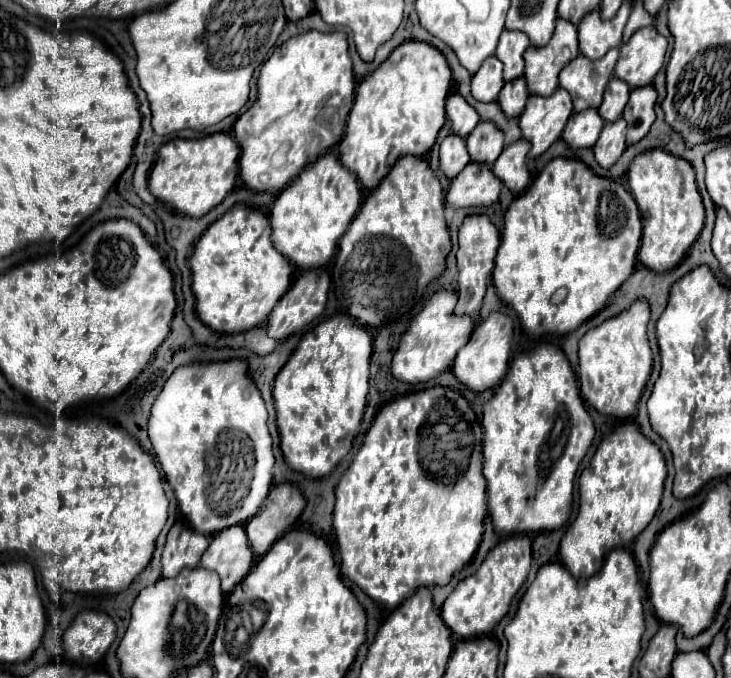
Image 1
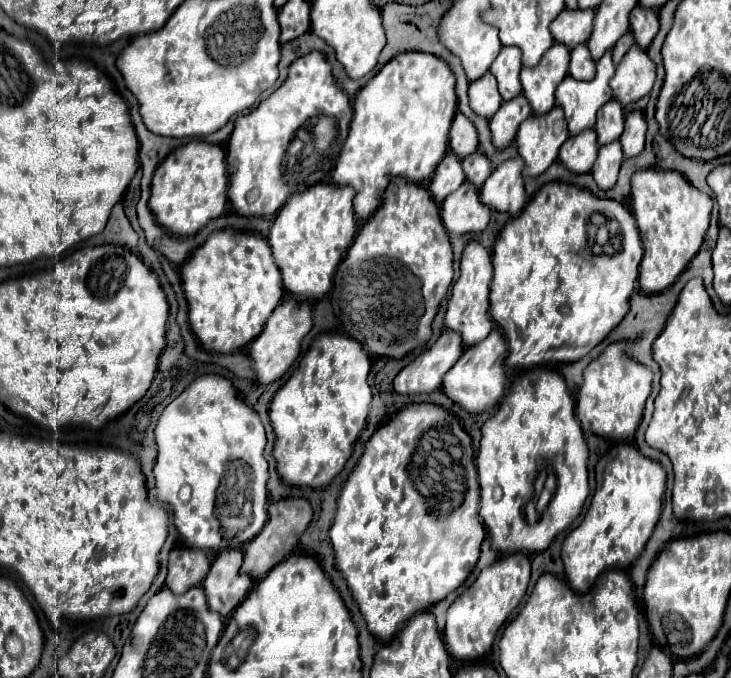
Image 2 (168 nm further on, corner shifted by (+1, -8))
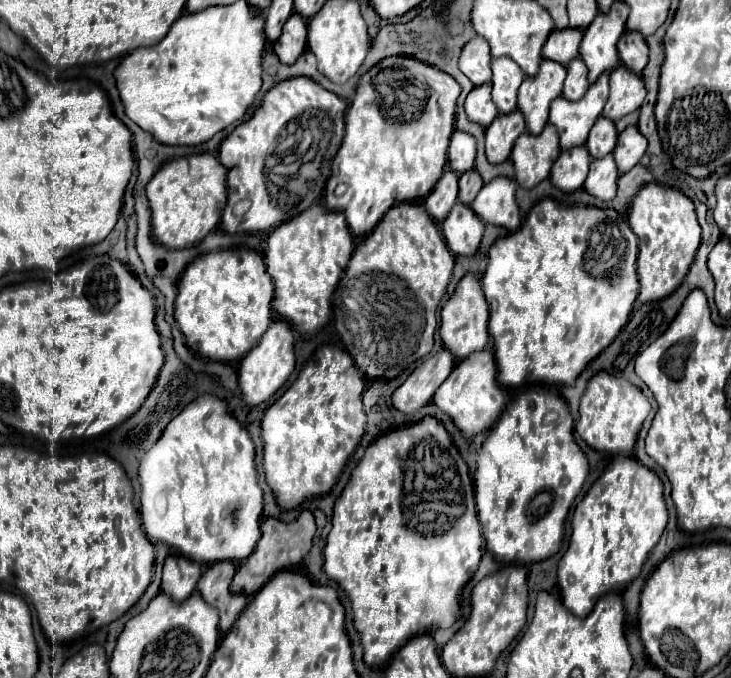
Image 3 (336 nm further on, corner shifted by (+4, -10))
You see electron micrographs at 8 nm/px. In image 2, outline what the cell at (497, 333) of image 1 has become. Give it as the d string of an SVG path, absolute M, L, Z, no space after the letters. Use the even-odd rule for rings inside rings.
M494 329L484 341L468 347L464 355L456 361L456 365L446 373L442 383L444 393L470 413L480 413L490 407L496 407L506 387L506 371L504 371L506 357L508 357L508 343L504 335L498 329Z

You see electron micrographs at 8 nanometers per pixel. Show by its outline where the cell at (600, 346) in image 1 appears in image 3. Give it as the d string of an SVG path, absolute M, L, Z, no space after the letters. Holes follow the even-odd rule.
M597 373L593 379L589 379L587 391L581 395L579 421L575 429L591 449L629 457L633 455L639 429L647 419L649 411L651 411L651 405L647 397L635 385L625 383L625 379L617 379L613 375Z

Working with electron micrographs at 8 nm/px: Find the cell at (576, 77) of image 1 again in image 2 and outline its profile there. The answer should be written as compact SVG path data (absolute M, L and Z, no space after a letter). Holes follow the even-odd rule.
M606 51L598 59L596 75L590 81L578 81L570 75L566 75L558 89L556 89L556 103L564 107L566 123L570 129L570 135L576 135L584 129L592 129L596 123L596 111L612 99L610 91L610 77L614 75L614 63L612 63L612 51Z

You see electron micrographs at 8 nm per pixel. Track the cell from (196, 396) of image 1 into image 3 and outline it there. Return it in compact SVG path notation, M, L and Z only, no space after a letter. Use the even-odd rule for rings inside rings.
M201 395L193 407L187 407L165 427L165 435L147 451L139 467L141 479L141 517L149 537L175 547L197 563L243 561L247 559L261 535L263 491L257 485L255 447L249 433L227 413L225 401Z

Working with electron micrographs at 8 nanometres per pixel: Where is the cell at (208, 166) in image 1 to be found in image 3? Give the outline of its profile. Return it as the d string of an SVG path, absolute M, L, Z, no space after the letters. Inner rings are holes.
M211 153L165 163L147 183L147 199L157 243L167 249L191 247L211 233L221 219L221 211L225 209L225 167Z

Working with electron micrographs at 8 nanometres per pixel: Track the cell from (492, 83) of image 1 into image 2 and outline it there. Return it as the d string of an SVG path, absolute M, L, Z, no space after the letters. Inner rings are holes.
M492 73L482 75L478 81L470 83L468 89L468 97L470 97L470 105L474 109L474 113L484 115L484 117L492 117L500 105L502 105L502 97L498 93L498 85Z

